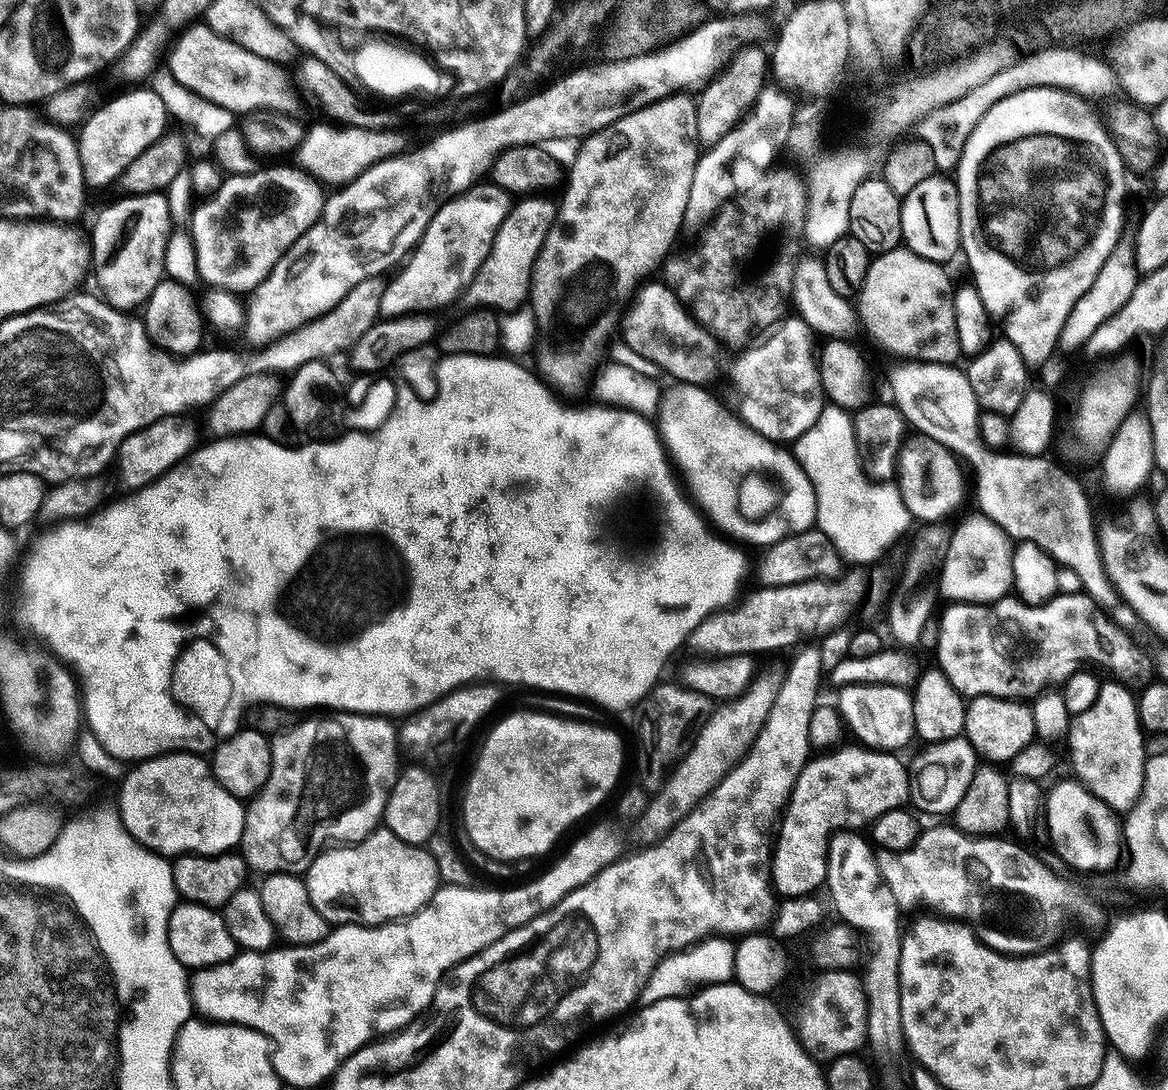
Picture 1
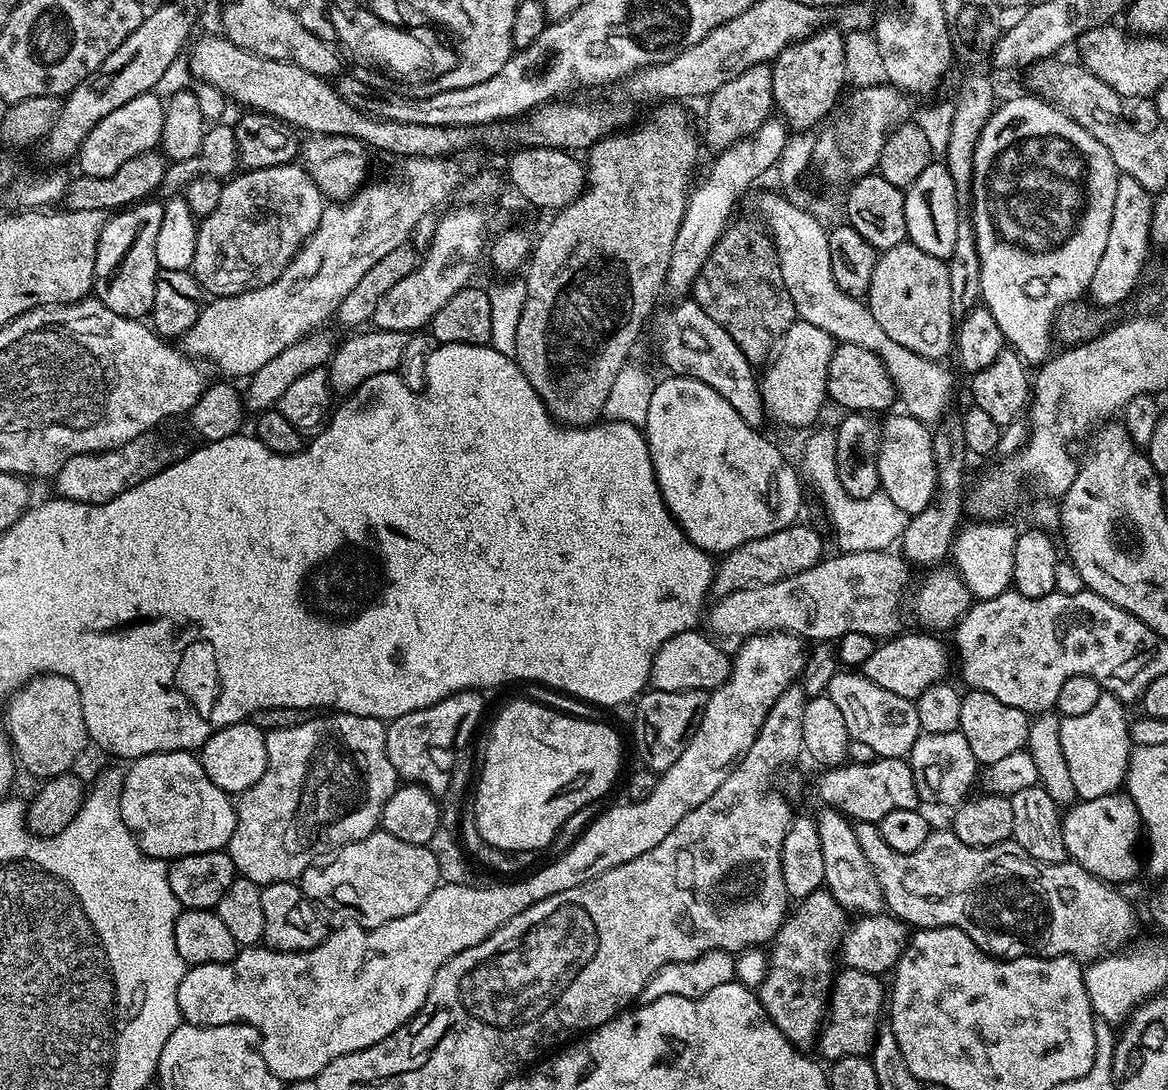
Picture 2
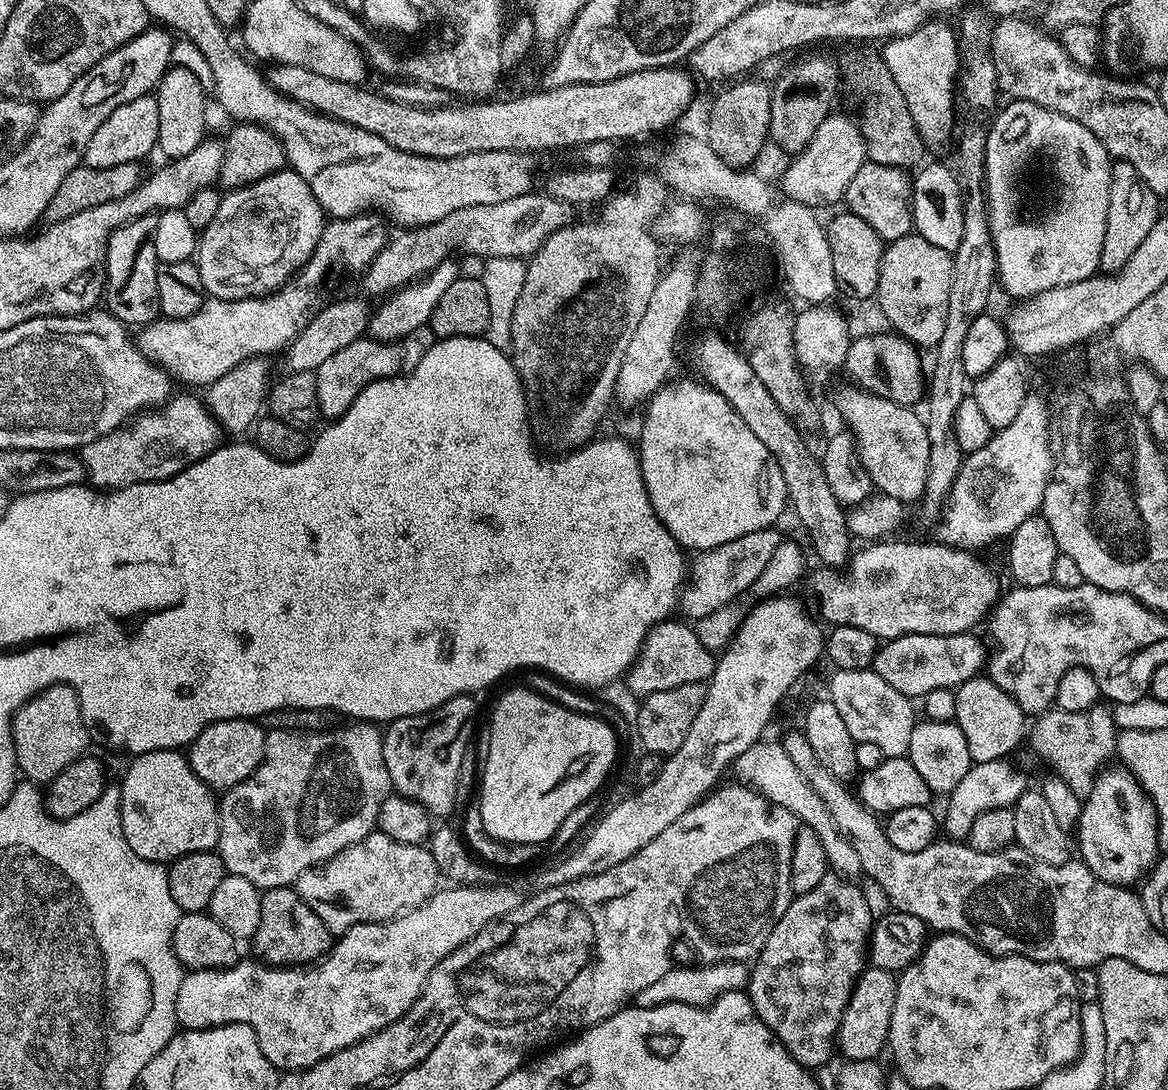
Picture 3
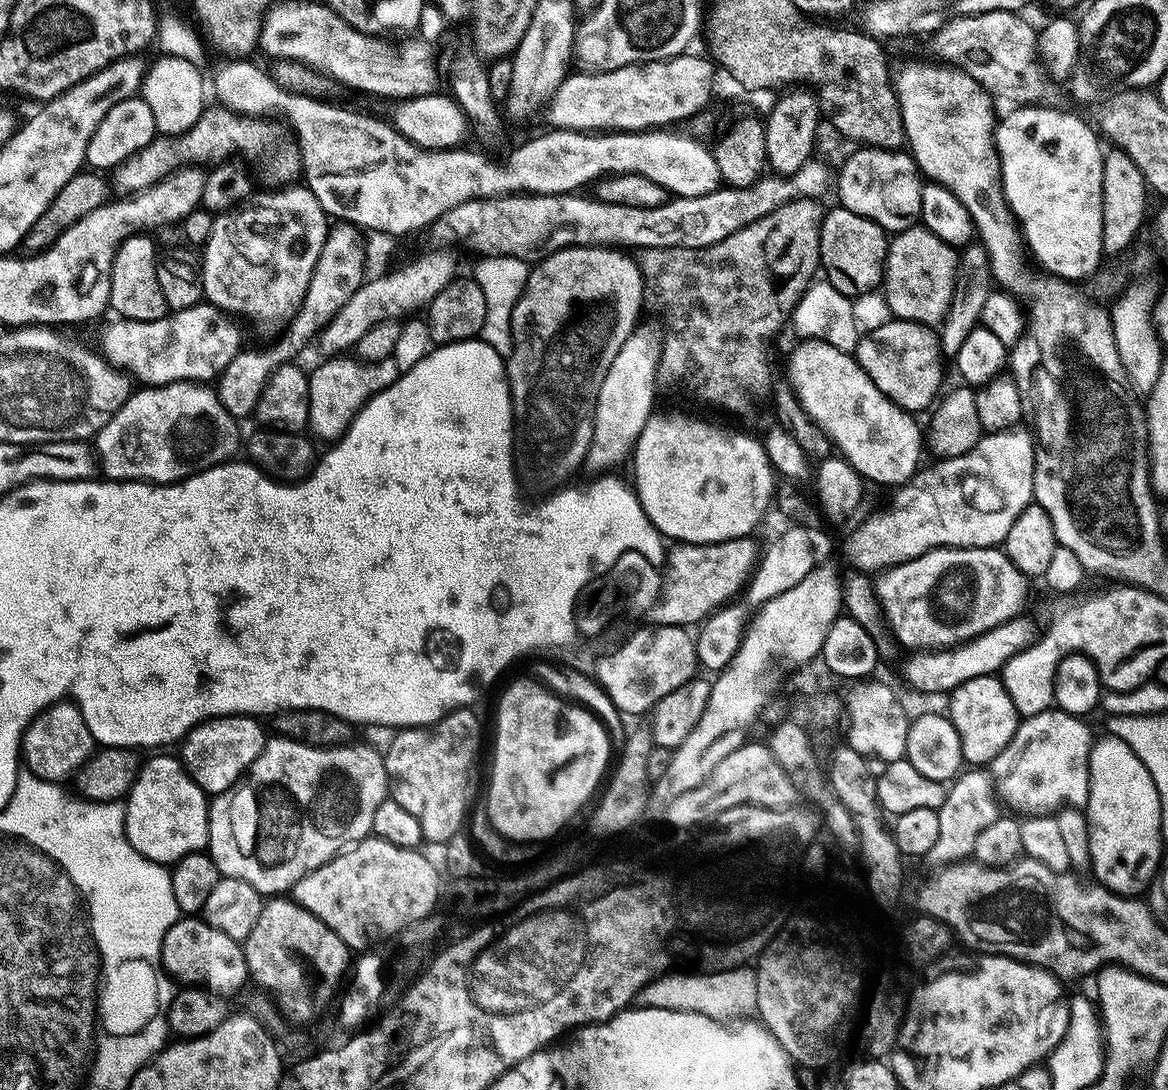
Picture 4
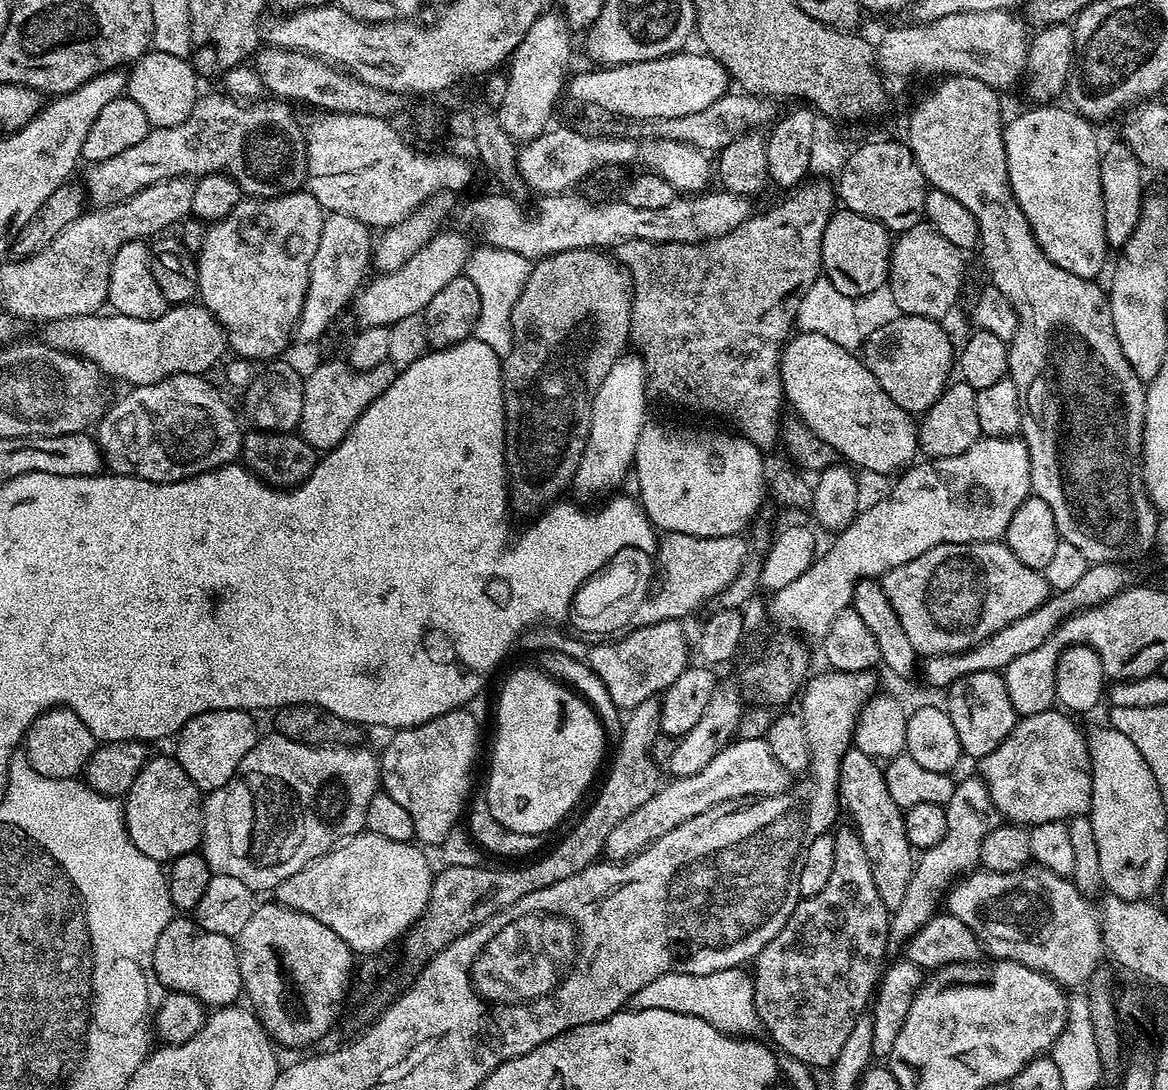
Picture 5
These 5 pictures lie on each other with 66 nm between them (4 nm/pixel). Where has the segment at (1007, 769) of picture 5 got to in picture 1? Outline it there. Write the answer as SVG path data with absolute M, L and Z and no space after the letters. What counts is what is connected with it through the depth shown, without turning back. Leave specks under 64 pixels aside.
M1119 682L1101 683L1094 706L1090 706L1090 710L1082 710L1082 714L1071 717L1066 737L1068 752L1072 755L1072 768L1076 771L1073 772L1075 779L1095 794L1102 803L1120 814L1127 813L1135 807L1136 800L1143 790L1146 732L1140 726L1137 703L1137 697L1129 685Z

